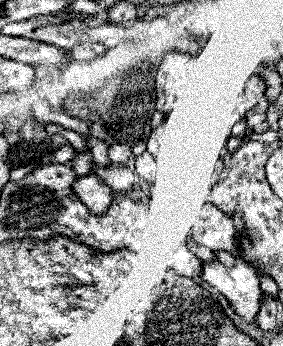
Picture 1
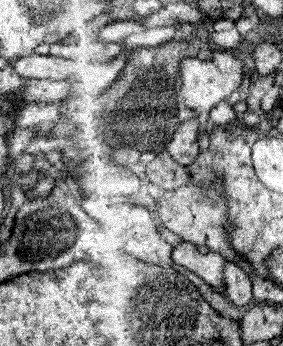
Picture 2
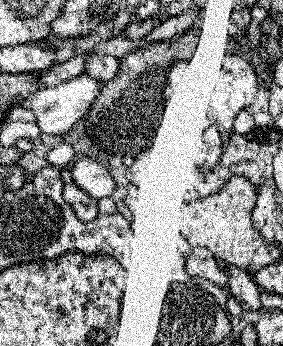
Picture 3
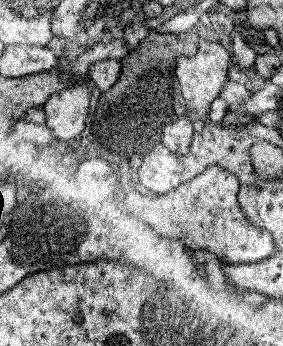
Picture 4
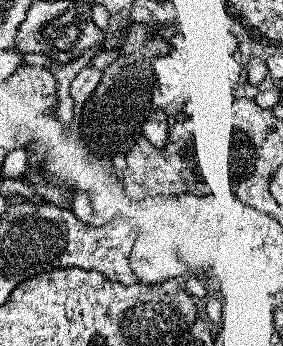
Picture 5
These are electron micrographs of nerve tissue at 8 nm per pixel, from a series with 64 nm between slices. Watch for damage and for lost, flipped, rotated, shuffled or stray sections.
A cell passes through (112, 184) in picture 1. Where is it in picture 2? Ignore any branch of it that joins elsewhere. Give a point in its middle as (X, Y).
(118, 182)

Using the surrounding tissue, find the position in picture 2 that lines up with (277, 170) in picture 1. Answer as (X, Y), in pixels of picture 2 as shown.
(263, 161)

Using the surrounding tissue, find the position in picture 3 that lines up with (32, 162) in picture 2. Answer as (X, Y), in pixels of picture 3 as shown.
(15, 150)

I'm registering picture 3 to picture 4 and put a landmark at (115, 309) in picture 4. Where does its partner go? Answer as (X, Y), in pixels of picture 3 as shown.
(95, 302)

